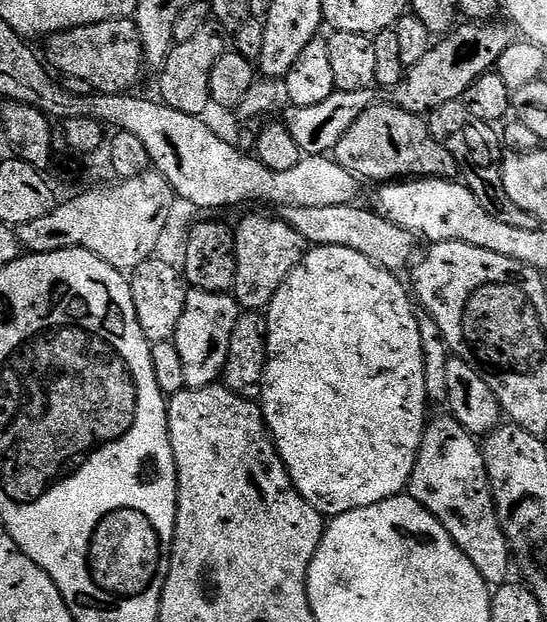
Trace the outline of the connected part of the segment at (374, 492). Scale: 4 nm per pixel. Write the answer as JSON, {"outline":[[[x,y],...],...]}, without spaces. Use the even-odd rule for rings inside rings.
{"outline":[[[316,246],[307,251],[302,263],[290,273],[286,283],[279,288],[274,299],[270,301],[268,313],[264,318],[265,329],[270,329],[270,335],[266,334],[264,338],[268,357],[264,377],[266,387],[262,390],[262,398],[260,397],[262,416],[266,419],[266,428],[274,440],[279,456],[282,457],[282,463],[286,465],[286,471],[294,481],[294,487],[300,492],[303,500],[323,516],[347,514],[353,510],[375,506],[389,498],[396,498],[409,487],[410,477],[414,475],[414,466],[418,462],[422,438],[428,425],[426,346],[422,343],[422,326],[418,323],[419,311],[416,309],[415,299],[407,287],[407,291],[402,287],[398,278],[401,277],[395,271],[377,266],[375,262],[368,260],[368,256],[352,252],[352,248]]]}

